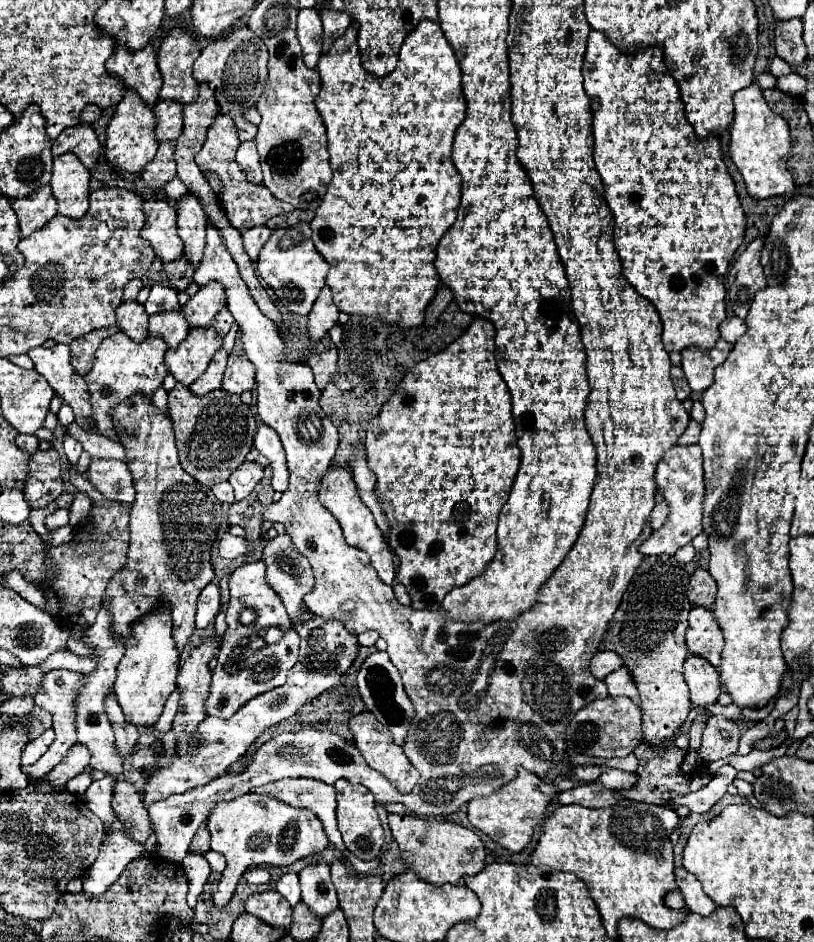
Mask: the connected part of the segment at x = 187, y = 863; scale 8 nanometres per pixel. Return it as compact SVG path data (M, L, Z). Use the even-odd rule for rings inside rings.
M192 853L184 857L182 867L184 867L186 877L188 877L188 883L190 883L188 905L190 905L190 907L196 907L198 895L202 893L202 885L208 881L208 875L210 875L212 869L210 869L208 861L206 861L202 855L192 855Z

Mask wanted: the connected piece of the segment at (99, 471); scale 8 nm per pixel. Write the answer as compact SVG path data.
M94 457L84 477L108 501L126 503L126 505L134 503L134 495L136 493L134 493L130 471L128 471L124 461Z

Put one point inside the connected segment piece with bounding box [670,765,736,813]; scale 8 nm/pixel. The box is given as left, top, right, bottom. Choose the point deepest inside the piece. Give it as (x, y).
(702, 801)

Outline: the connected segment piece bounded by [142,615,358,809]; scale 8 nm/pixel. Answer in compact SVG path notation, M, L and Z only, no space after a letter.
M316 615L312 621L306 621L304 625L294 625L294 631L300 635L300 657L296 667L288 673L288 681L282 687L256 695L252 701L242 705L238 713L232 715L230 719L206 717L198 725L196 737L192 739L196 747L190 749L188 755L180 755L178 751L174 751L172 755L166 751L158 751L156 769L146 779L146 785L144 785L142 803L146 809L154 801L162 801L174 793L184 793L188 789L206 785L212 779L224 775L226 769L236 759L240 759L246 747L250 747L250 743L264 729L292 717L298 711L298 707L302 707L306 701L318 697L330 687L340 685L340 677L348 671L354 657L358 655L356 635L350 635L348 631L344 631L344 627L336 625L336 621L320 621L320 617Z

